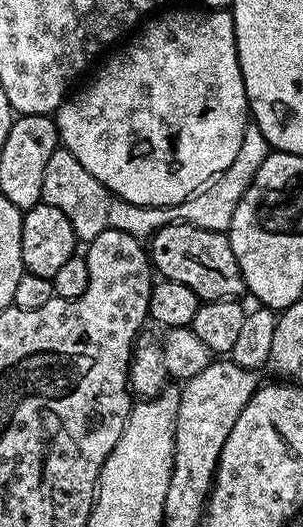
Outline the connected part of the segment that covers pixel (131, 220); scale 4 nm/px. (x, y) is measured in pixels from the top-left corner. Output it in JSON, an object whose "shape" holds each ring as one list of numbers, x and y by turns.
{"shape":[[253,121,247,122,244,129,244,142,240,144,240,149,237,151,232,165,228,165,228,169,224,169,224,173,218,176,213,183,191,195,183,203,174,204,173,207,141,207,135,203,115,198,108,209,110,226,116,228,117,231,128,233,140,241,149,240,151,235,155,235,161,227,166,227,169,223,191,223,200,229,229,232,232,217,236,213,236,205,240,205,240,197,244,197,244,193,248,189,248,185,252,185,256,173,260,173,260,165,264,165,271,150,271,145,264,137,264,133,260,133,260,129]]}

